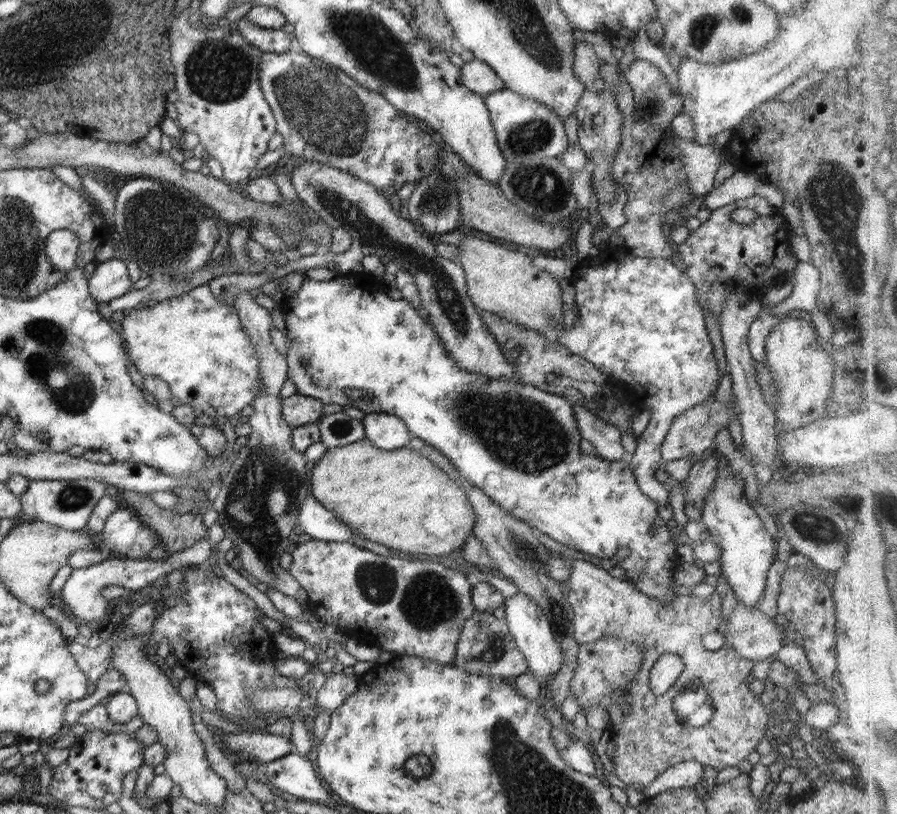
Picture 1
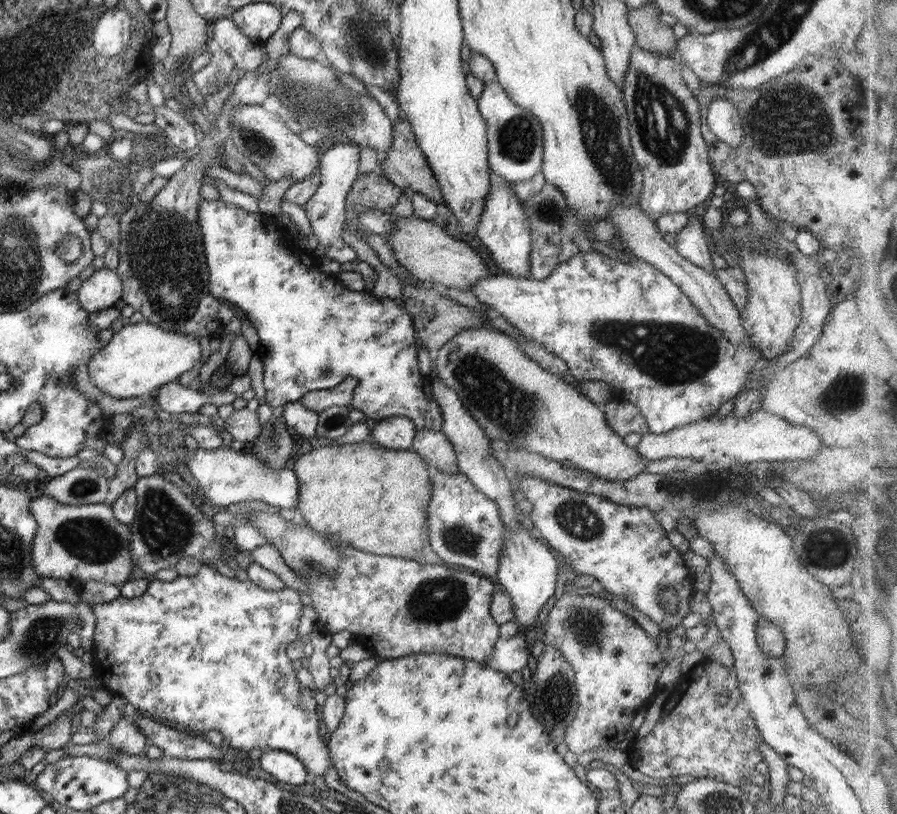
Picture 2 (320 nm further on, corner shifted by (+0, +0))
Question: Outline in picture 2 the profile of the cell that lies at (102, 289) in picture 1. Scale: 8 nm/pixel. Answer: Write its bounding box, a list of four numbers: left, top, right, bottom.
[75,266,123,313]

